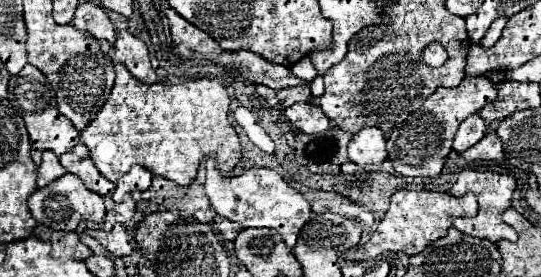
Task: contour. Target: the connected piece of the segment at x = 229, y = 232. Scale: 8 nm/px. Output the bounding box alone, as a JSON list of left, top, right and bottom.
[216,216,244,240]

